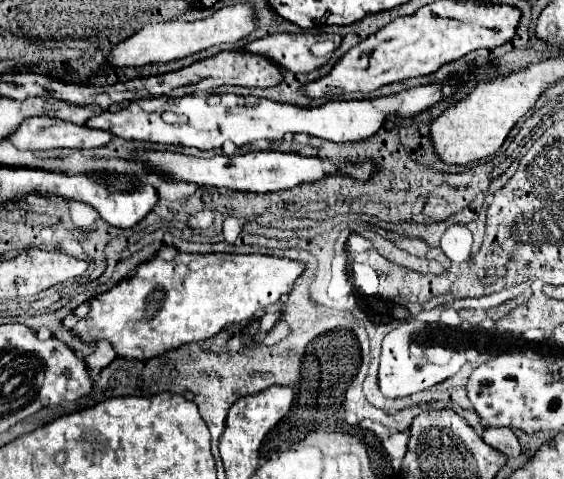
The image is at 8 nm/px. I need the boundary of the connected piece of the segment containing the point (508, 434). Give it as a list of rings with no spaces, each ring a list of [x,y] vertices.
[[[487,427],[483,431],[483,441],[491,447],[495,447],[497,451],[505,453],[507,457],[517,457],[521,453],[521,447],[519,447],[519,441],[517,441],[517,435],[513,433],[513,429],[509,427]]]

